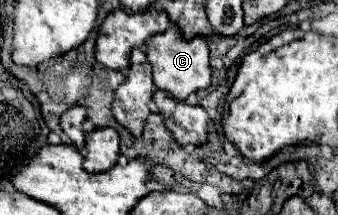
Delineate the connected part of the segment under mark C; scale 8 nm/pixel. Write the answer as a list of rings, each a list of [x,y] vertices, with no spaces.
[[[171,24],[165,32],[151,36],[145,42],[145,54],[153,68],[153,84],[173,96],[175,100],[185,100],[191,92],[203,90],[211,84],[211,66],[209,66],[209,48],[201,36],[183,40],[179,28]]]

